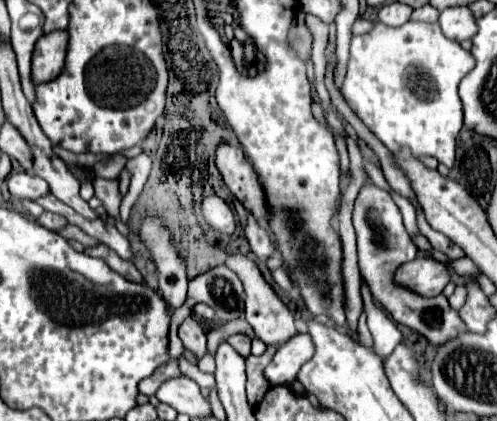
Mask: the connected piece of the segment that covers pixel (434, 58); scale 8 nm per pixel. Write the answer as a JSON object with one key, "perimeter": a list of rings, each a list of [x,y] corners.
{"perimeter":[[[380,22],[366,34],[354,36],[350,42],[348,70],[342,82],[342,94],[358,118],[376,134],[376,138],[390,150],[408,146],[416,158],[434,156],[438,162],[452,168],[456,152],[456,136],[462,128],[462,104],[458,96],[460,80],[474,68],[474,56],[458,42],[448,40],[438,24],[406,22],[400,28],[388,28]]]}

